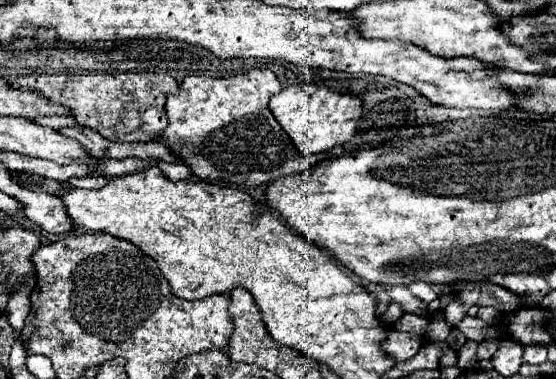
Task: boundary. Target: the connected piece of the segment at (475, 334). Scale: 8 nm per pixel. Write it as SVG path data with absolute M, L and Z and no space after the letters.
M467 316L467 318L461 320L461 324L459 324L457 328L459 328L459 330L461 330L469 340L481 342L481 340L485 338L485 332L487 332L489 324L483 322L481 318L471 318L471 316Z

